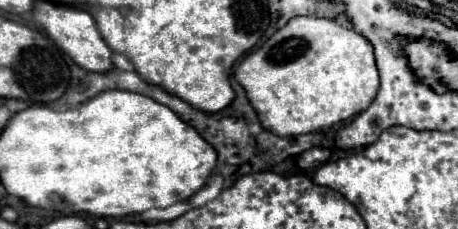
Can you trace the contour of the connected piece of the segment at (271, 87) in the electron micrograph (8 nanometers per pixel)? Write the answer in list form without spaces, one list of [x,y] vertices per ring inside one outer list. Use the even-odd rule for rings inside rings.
[[[294,16],[290,22],[276,30],[258,50],[250,52],[234,70],[234,80],[246,90],[252,108],[264,130],[278,136],[298,136],[330,128],[366,110],[380,86],[374,62],[374,48],[352,28],[344,28],[328,18]]]

